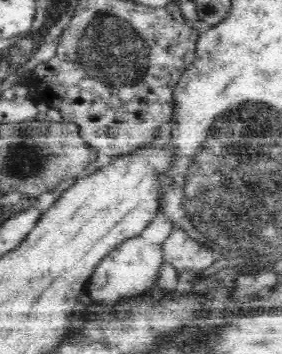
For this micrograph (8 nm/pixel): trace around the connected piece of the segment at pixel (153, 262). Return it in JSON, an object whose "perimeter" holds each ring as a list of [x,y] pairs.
{"perimeter":[[[140,236],[126,239],[96,265],[88,283],[84,285],[84,292],[93,302],[106,304],[120,303],[121,300],[142,295],[143,291],[156,286],[163,261],[162,244],[149,243]]]}

